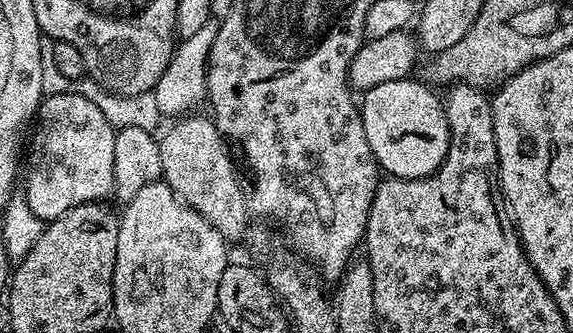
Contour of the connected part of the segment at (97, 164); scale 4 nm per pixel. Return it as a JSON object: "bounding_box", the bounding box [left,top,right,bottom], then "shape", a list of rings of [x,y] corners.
{"bounding_box":[24,92,116,218],"shape":[[[71,92],[43,97],[24,154],[24,201],[37,218],[58,218],[85,202],[102,202],[111,197],[116,130],[112,122],[110,127],[107,111],[103,110],[86,94]]]}

